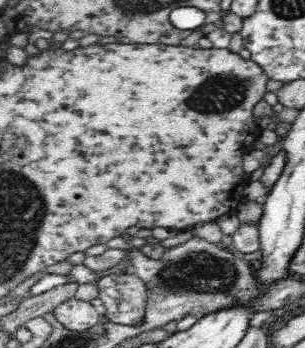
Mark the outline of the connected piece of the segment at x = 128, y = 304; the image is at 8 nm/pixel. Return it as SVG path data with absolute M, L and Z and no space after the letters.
M114 273L101 277L96 284L103 301L102 314L117 324L139 324L145 316L146 288L134 273Z

